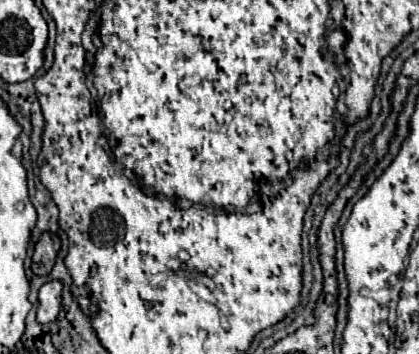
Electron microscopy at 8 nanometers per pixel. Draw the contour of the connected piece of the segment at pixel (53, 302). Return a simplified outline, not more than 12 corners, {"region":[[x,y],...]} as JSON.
{"region":[[50,280],[38,290],[38,324],[60,312],[62,284]]}

